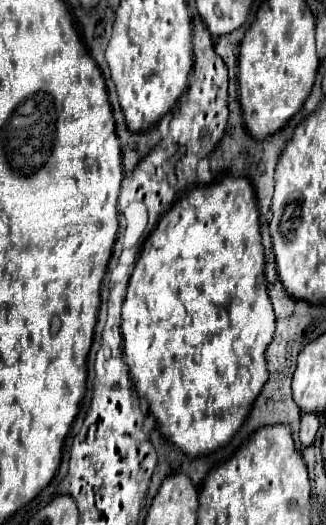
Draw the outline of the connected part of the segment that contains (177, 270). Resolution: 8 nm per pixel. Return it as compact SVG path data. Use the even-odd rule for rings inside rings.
M245 177L217 179L209 185L195 185L195 189L189 191L187 197L175 201L171 211L159 219L155 231L145 239L135 271L129 279L127 297L123 303L121 333L123 333L123 351L125 351L125 359L127 359L135 389L139 397L143 397L149 403L149 411L157 417L159 429L167 437L167 441L171 441L175 447L185 451L189 457L209 455L211 451L227 445L229 439L237 433L237 429L245 421L249 407L253 405L255 397L259 395L261 387L267 381L265 349L271 343L271 337L275 333L275 315L273 315L273 307L271 307L269 293L267 293L267 281L265 281L263 243L261 243L261 229L259 229L259 201L257 201L253 185Z

